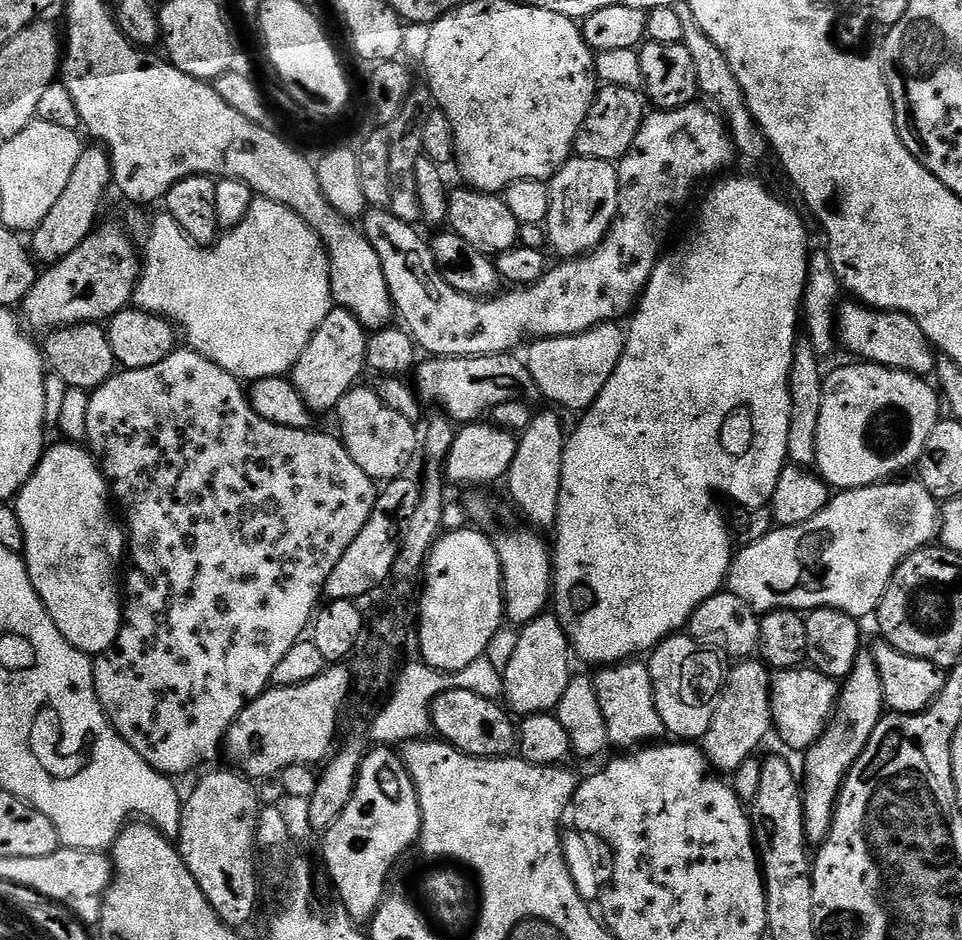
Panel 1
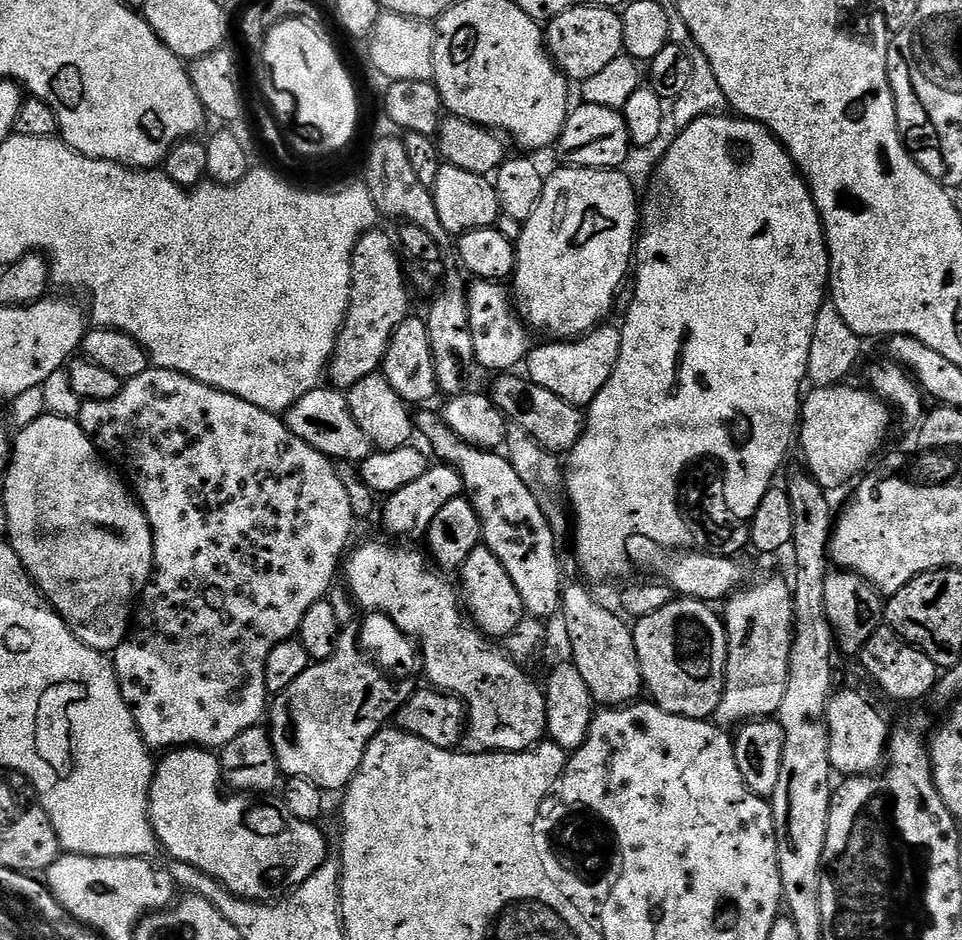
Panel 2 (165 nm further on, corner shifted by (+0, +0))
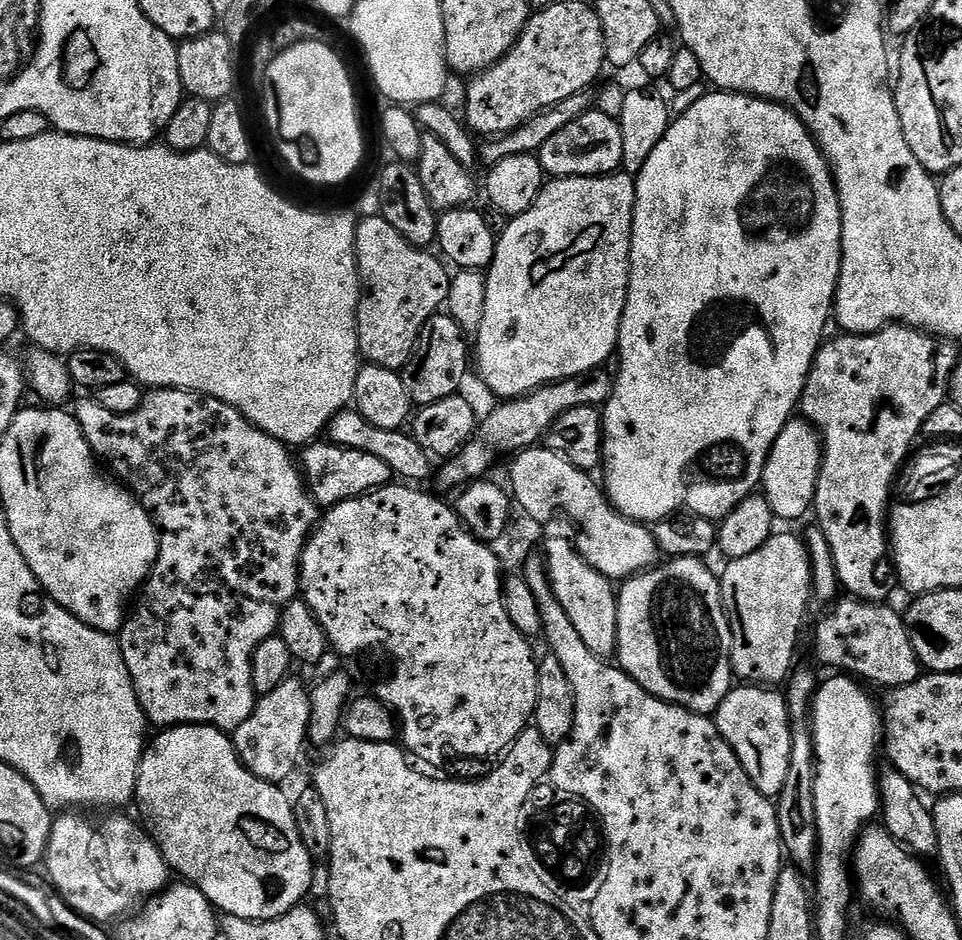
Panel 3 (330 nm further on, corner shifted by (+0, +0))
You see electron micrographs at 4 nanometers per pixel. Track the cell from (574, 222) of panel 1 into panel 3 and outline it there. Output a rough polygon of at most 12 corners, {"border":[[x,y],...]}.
{"border":[[636,181],[545,183],[486,269],[501,401],[617,351]]}

